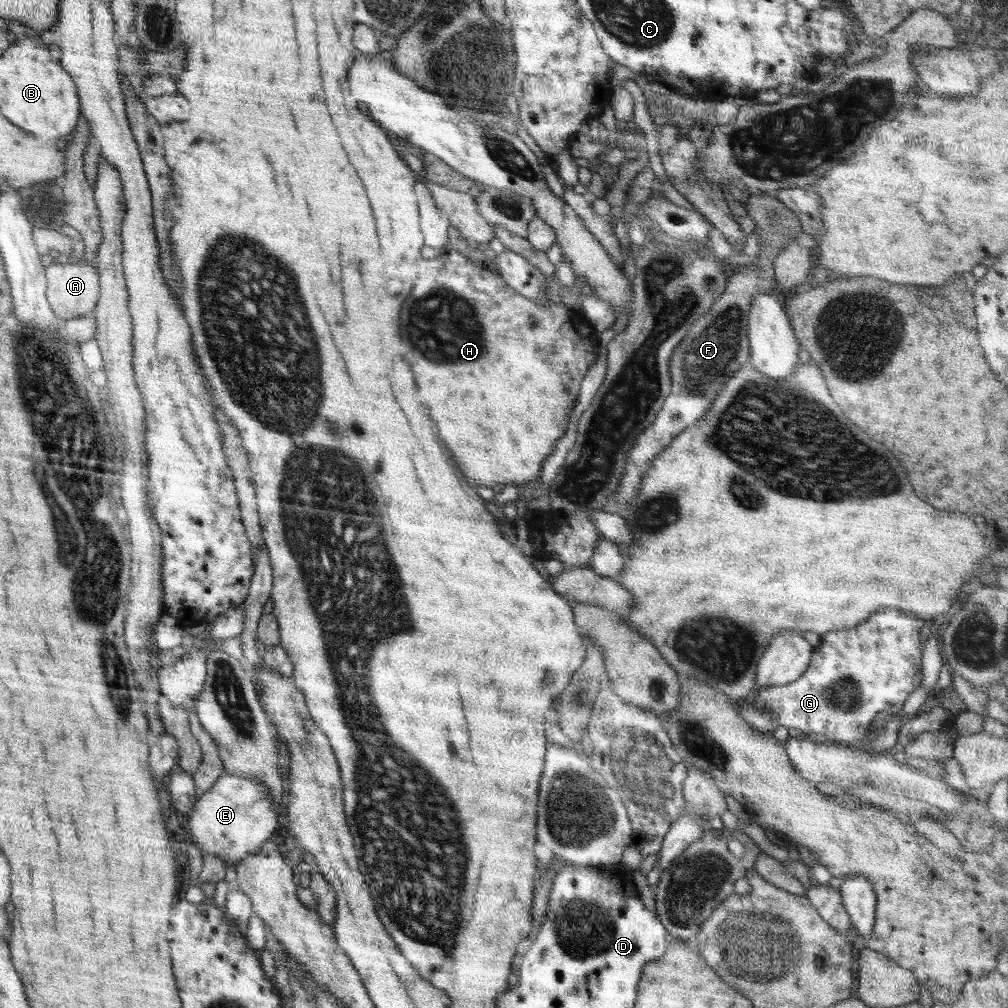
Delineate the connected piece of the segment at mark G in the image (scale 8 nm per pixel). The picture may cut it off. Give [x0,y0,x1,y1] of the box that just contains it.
[757,607,927,744]

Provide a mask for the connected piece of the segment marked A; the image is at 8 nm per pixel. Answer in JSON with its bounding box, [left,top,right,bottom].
[45,263,99,322]

